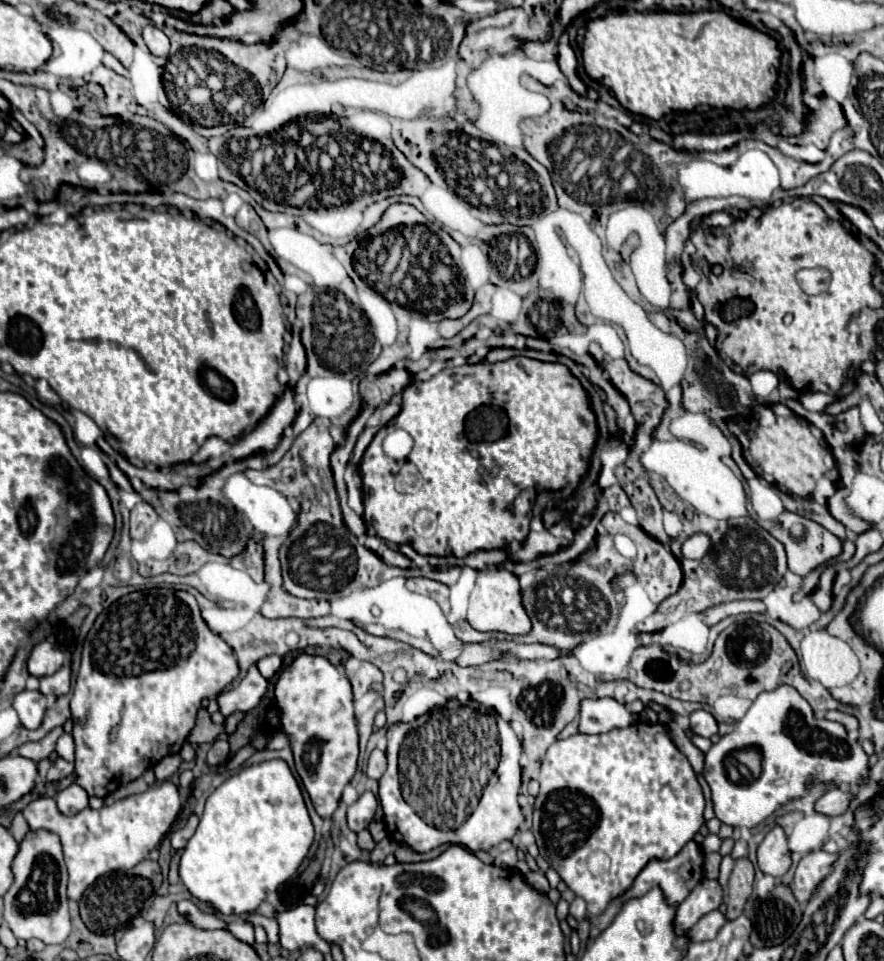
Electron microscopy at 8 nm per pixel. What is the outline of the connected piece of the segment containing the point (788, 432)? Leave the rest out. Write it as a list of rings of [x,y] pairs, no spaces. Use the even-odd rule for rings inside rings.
[[[776,417],[776,423],[770,427],[756,427],[756,437],[752,437],[750,443],[750,455],[762,465],[764,477],[768,481],[774,479],[776,485],[780,487],[788,487],[794,495],[802,497],[802,499],[810,499],[814,495],[816,489],[816,479],[820,475],[826,473],[826,465],[822,461],[822,457],[826,455],[826,445],[822,445],[822,441],[818,441],[812,431],[810,425],[798,417]]]

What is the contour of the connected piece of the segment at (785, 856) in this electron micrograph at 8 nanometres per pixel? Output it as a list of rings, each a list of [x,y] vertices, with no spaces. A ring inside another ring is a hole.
[[[776,825],[758,845],[758,867],[772,877],[782,877],[790,869],[790,849],[780,825]]]

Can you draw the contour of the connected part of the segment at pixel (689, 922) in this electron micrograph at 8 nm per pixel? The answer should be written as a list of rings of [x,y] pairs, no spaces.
[[[708,881],[696,885],[692,893],[676,907],[676,917],[672,921],[672,929],[676,935],[684,935],[702,915],[718,909],[722,903],[722,889],[718,881]]]

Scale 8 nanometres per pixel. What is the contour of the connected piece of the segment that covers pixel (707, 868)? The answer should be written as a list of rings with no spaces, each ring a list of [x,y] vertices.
[[[718,852],[706,853],[706,859],[704,859],[704,873],[706,878],[717,879],[719,875],[720,863],[722,856]]]

